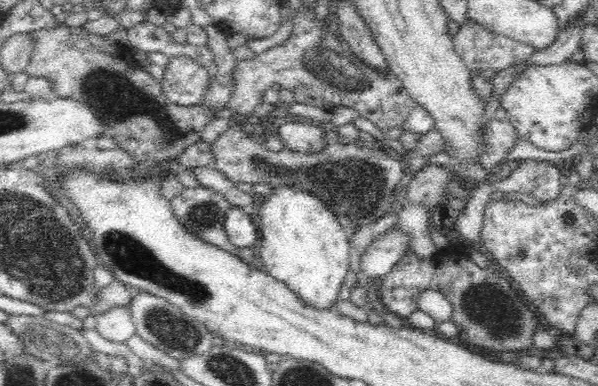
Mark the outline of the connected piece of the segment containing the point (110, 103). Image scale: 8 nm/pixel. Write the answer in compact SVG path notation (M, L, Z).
M64 23L59 24L58 27L54 29L38 30L36 32L31 32L30 34L33 37L32 54L28 66L25 68L25 73L30 77L50 79L50 81L52 81L53 96L73 98L73 100L79 100L79 102L86 102L87 104L90 104L90 107L93 108L93 110L97 112L98 117L102 119L102 123L104 123L104 132L108 134L108 137L112 138L114 142L118 142L117 146L124 149L130 157L134 157L134 169L138 172L144 172L150 166L152 167L157 165L159 162L164 162L164 160L172 160L177 156L180 156L180 154L182 154L190 145L193 145L195 142L199 141L199 132L204 128L204 126L216 117L224 115L224 111L220 114L220 111L212 111L212 109L202 107L201 105L176 106L168 103L168 100L161 89L161 83L154 79L148 71L145 71L144 68L140 67L137 64L137 61L130 58L130 56L126 56L118 45L110 44L106 37L90 34L90 32L87 32L84 28L70 28Z

